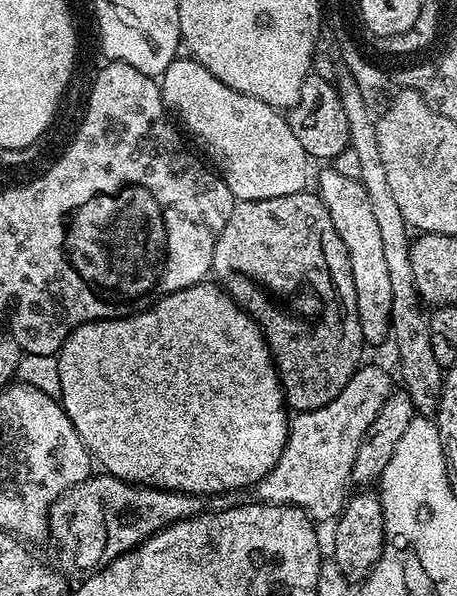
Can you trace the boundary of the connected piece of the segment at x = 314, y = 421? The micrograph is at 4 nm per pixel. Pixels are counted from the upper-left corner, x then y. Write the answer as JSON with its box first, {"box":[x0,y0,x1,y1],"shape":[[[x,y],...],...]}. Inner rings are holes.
{"box":[253,364,393,523],"shape":[[[360,364],[359,370],[351,376],[349,383],[345,383],[345,387],[341,387],[341,395],[337,395],[333,403],[317,407],[317,411],[295,413],[290,418],[287,442],[281,451],[281,459],[261,478],[259,484],[254,486],[253,493],[258,500],[268,505],[296,505],[298,509],[304,509],[308,517],[316,523],[334,522],[343,512],[343,507],[349,500],[347,485],[352,484],[353,461],[361,439],[393,390],[390,375],[379,365],[367,364]]]}

